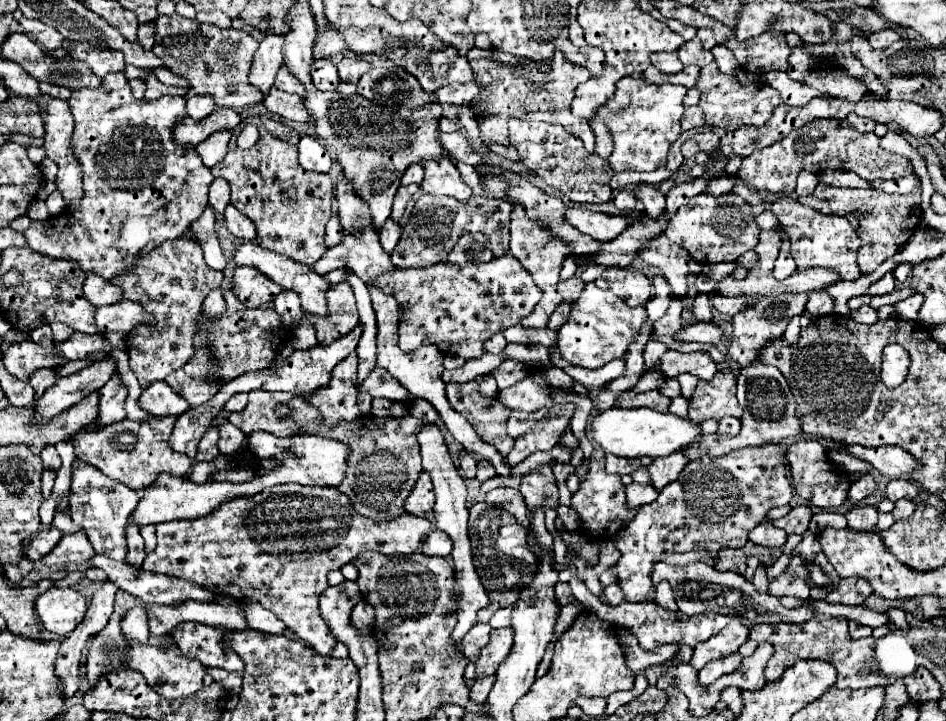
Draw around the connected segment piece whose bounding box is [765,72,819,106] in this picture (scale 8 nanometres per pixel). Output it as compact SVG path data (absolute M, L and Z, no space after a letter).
M769 72L769 74L765 74L765 80L773 88L777 88L783 102L791 104L791 106L805 106L811 98L819 96L813 88L809 88L805 84L797 84L785 72Z

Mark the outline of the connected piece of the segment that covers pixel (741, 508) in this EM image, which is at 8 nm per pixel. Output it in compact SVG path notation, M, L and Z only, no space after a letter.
M765 444L761 448L733 450L725 456L703 456L689 462L675 482L669 482L641 512L615 536L615 546L621 552L615 564L625 600L649 602L655 598L655 584L651 582L653 560L663 554L707 548L717 552L731 546L741 548L747 542L749 528L765 520L767 512L785 506L791 500L789 466L785 464L787 444Z

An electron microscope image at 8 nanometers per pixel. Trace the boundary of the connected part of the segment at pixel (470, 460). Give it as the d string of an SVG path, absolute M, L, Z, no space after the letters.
M462 451L460 454L460 469L466 478L475 478L477 461L466 451Z

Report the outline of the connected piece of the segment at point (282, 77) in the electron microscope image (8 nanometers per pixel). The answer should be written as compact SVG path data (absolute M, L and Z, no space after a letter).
M281 66L281 68L279 68L277 78L275 78L275 86L277 86L279 90L283 90L283 92L297 94L297 96L305 96L305 90L303 90L301 82L299 82L297 78L293 78L293 76L291 76L291 72L289 72L285 66Z

